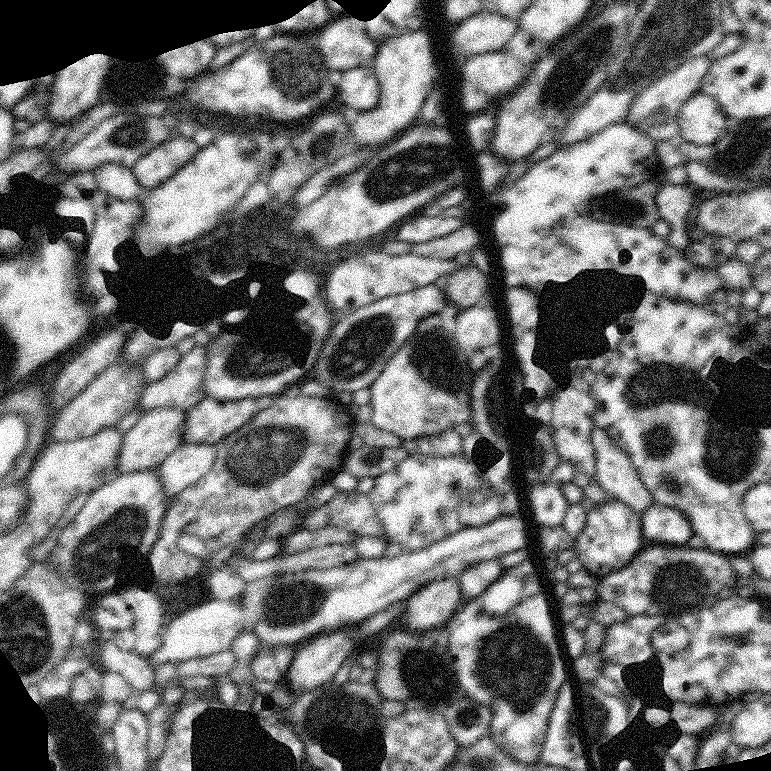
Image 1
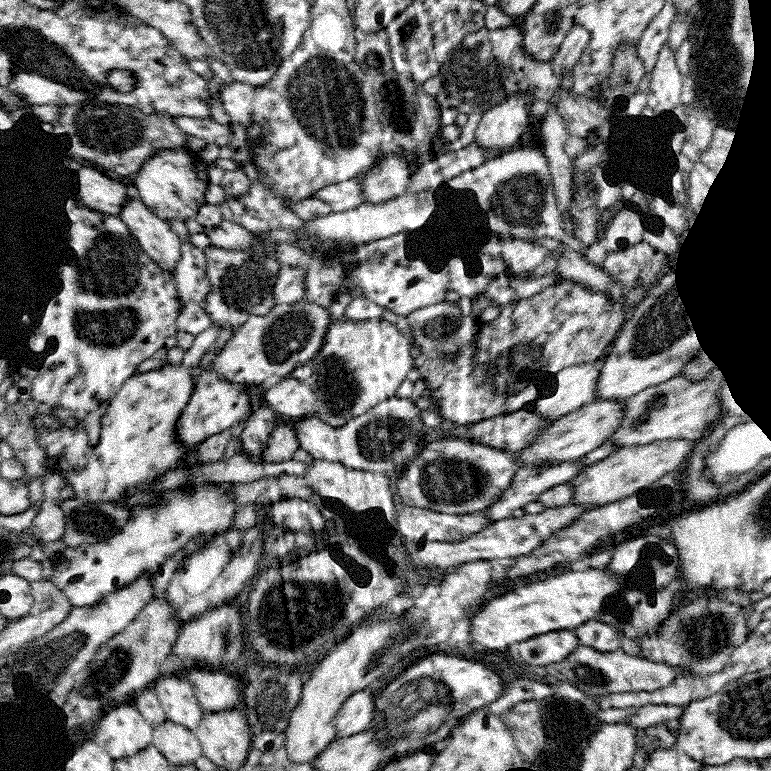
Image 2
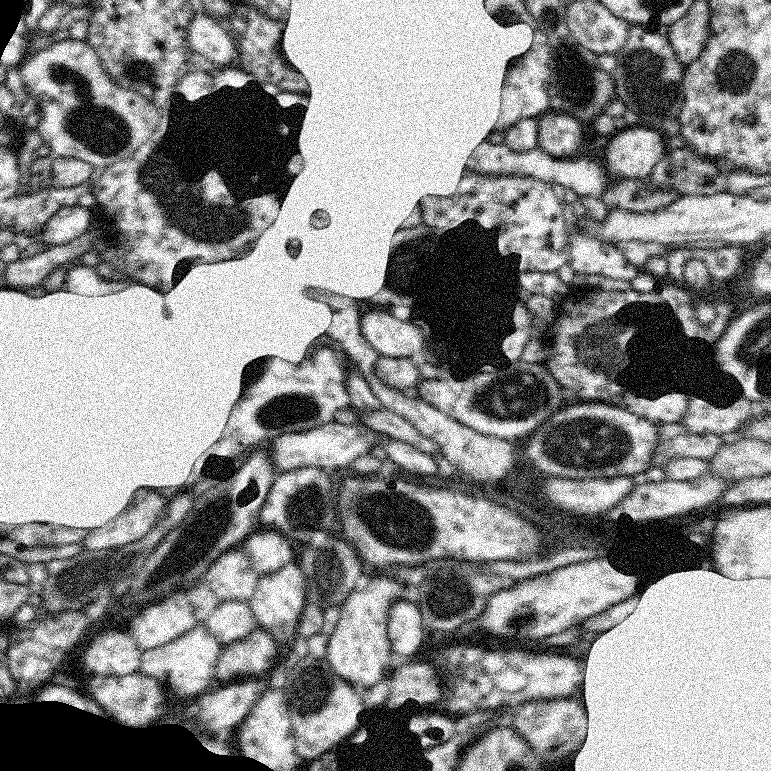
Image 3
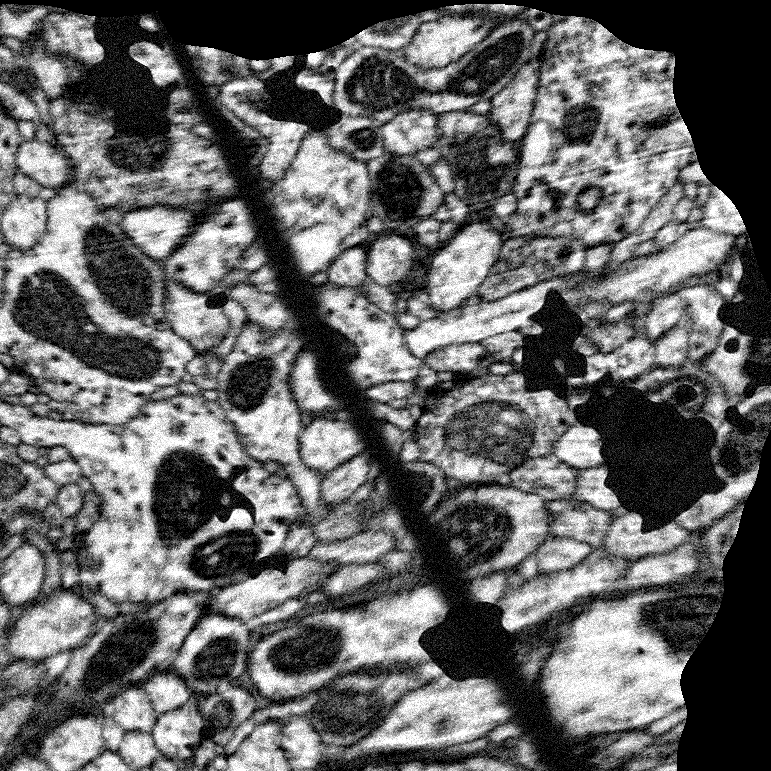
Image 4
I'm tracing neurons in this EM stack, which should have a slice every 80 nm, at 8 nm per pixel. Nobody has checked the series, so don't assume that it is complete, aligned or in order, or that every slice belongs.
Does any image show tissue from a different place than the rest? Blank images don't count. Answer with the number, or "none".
none

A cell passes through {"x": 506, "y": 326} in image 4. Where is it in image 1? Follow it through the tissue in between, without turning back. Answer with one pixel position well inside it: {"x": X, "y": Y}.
{"x": 208, "y": 628}

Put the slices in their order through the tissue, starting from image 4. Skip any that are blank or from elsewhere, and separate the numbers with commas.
4, 3, 1, 2

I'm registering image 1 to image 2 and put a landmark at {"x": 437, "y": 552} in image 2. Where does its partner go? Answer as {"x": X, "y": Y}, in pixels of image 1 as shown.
{"x": 286, "y": 260}

